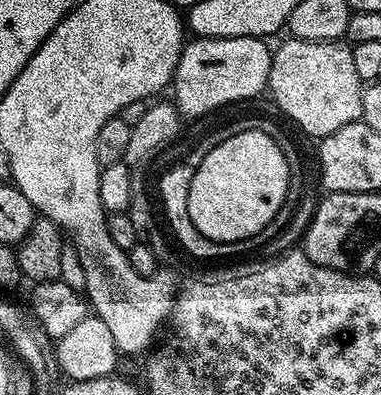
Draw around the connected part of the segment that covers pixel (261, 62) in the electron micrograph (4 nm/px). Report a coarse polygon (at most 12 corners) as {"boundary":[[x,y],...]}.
{"boundary":[[192,38],[173,103],[207,115],[268,90],[272,48]]}

